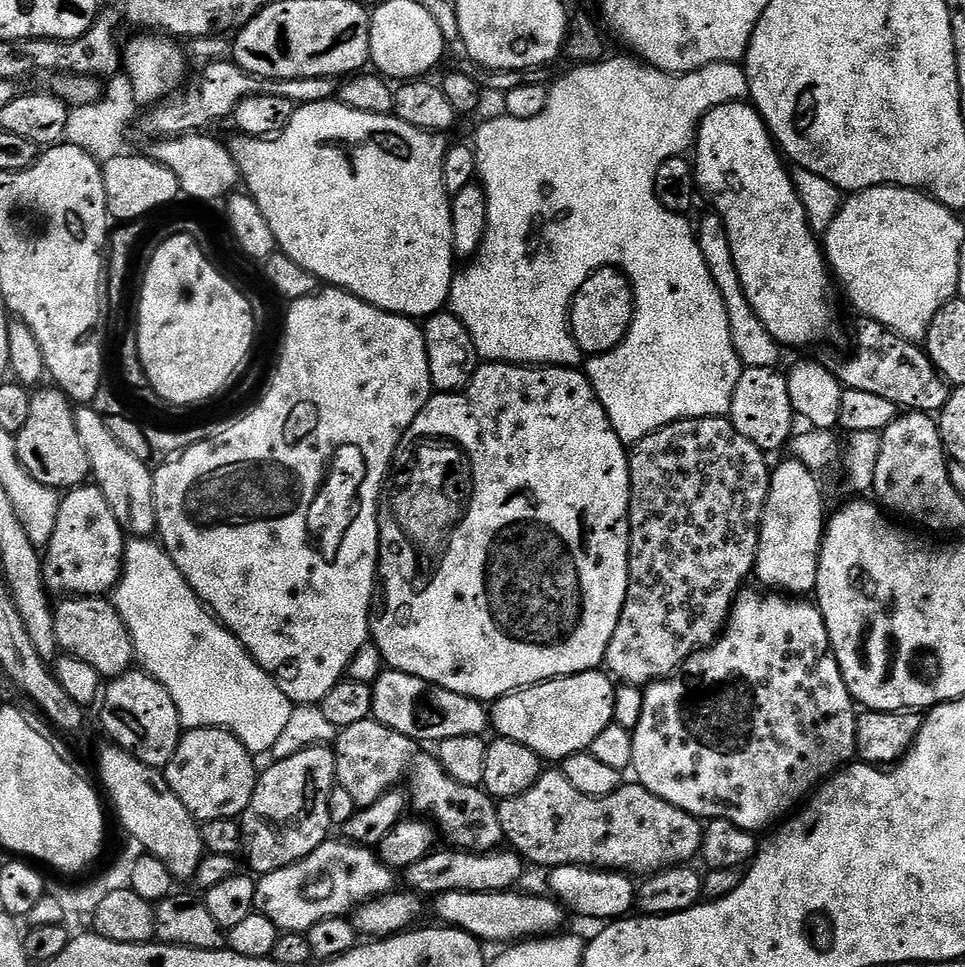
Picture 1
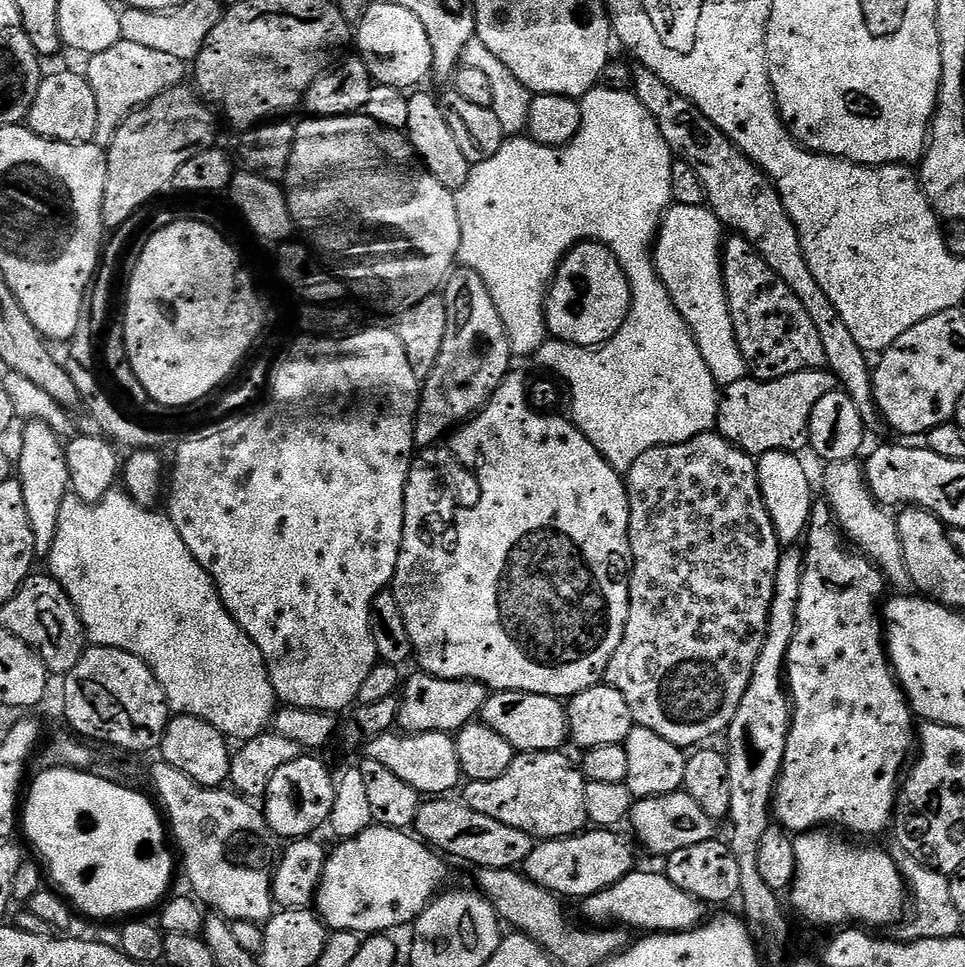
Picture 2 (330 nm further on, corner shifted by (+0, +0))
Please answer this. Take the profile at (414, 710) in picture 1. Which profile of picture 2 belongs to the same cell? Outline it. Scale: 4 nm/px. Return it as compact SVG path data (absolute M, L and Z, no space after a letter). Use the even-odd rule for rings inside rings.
M492 692L486 706L482 706L479 719L490 730L502 734L506 742L521 752L554 752L563 749L568 735L568 709L557 697L529 692Z

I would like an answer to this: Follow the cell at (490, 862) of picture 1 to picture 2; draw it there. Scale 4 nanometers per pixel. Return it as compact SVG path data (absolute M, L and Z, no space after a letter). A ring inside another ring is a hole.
M596 828L557 840L540 840L533 847L530 858L526 858L522 871L529 880L542 886L547 892L555 892L561 898L593 896L614 886L614 882L637 867L637 845L631 839L628 841L626 837L619 836L620 834L616 830Z

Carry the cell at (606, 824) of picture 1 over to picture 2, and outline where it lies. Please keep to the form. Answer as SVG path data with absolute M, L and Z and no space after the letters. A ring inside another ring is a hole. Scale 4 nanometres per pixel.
M563 751L521 752L510 762L510 770L502 778L468 780L463 785L463 803L478 814L490 814L514 830L526 830L540 840L557 840L585 831L589 823L586 814L586 781L583 772Z

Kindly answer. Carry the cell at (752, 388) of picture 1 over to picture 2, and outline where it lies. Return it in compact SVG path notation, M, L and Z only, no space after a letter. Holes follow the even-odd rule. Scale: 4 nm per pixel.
M815 368L786 374L786 378L777 380L749 378L734 382L734 386L723 389L720 396L715 431L738 445L743 452L757 458L768 452L799 453L799 448L809 447L808 427L814 406L818 406L821 398L826 398L826 394L837 391L837 388L836 378L831 372Z

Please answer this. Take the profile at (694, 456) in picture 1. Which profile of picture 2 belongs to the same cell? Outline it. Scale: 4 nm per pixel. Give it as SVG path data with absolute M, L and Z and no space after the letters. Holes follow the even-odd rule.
M715 430L698 434L686 442L646 450L646 454L642 454L642 458L638 458L638 462L630 466L626 483L630 506L628 537L632 551L632 574L628 577L628 617L622 642L610 658L604 680L609 688L618 690L618 694L626 698L626 706L630 706L632 719L639 727L654 730L654 734L666 738L666 742L674 742L674 746L692 750L711 741L708 739L719 732L720 735L727 733L734 714L738 714L738 702L742 702L742 694L746 694L746 686L750 686L754 662L758 662L758 654L762 654L764 639L768 637L768 619L782 545L762 498L757 457L743 452L738 445L732 444Z

